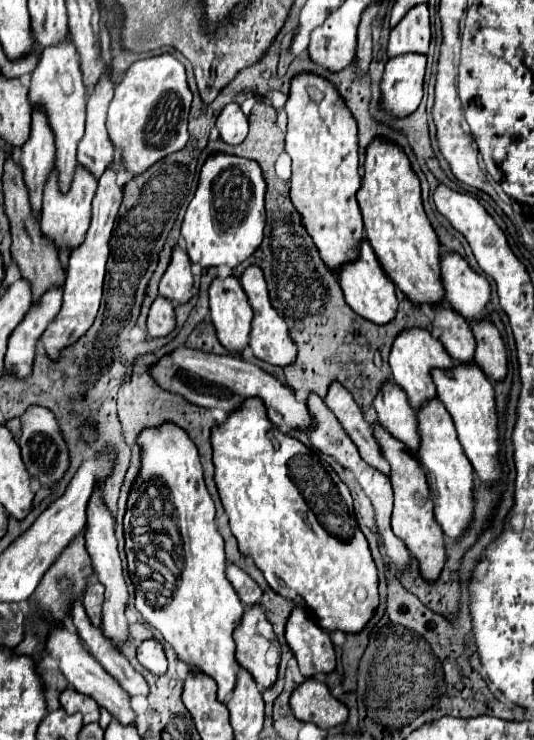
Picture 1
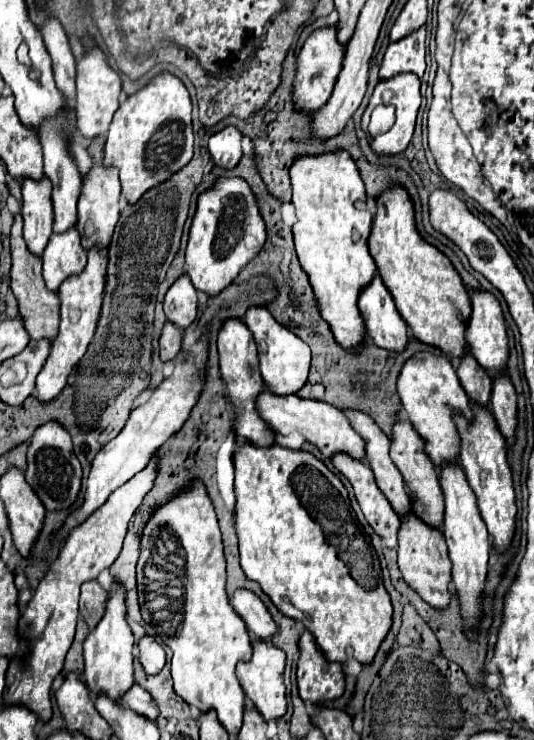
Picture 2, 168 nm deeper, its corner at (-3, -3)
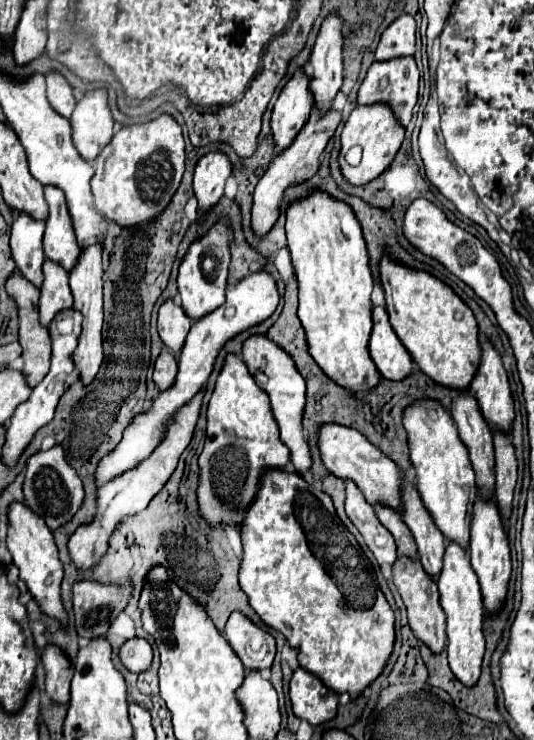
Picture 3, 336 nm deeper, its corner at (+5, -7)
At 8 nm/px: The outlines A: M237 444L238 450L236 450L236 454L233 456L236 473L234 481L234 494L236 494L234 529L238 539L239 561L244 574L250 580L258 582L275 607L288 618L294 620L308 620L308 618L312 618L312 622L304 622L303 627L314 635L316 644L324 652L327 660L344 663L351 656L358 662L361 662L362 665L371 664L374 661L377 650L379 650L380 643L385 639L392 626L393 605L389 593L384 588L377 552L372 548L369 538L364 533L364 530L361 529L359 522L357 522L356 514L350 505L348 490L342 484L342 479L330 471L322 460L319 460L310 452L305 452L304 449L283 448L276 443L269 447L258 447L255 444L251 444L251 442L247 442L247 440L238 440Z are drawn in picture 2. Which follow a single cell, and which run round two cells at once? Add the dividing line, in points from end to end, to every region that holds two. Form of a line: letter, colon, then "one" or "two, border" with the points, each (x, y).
A: one

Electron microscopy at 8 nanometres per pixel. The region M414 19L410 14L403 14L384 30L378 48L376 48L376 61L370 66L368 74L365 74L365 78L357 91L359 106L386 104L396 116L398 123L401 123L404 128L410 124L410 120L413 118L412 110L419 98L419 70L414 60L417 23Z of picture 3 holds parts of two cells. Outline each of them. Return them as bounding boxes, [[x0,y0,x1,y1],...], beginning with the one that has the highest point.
[[376,14,417,62],[357,57,419,128]]

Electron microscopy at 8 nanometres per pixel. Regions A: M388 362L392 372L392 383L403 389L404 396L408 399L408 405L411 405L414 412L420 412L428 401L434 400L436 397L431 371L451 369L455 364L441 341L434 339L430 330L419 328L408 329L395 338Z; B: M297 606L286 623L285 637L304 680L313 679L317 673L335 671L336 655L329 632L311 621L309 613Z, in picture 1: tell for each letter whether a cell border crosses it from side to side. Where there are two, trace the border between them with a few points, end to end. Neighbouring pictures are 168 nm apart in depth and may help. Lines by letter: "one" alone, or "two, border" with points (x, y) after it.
A: one
B: one

